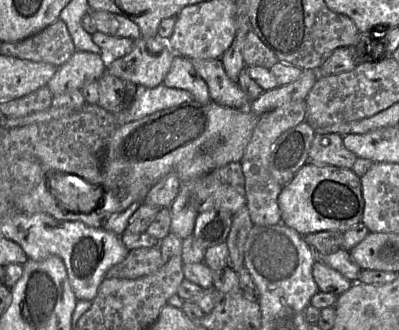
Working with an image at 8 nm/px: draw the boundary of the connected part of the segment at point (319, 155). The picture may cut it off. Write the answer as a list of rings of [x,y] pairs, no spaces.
[[[334,133],[316,134],[309,150],[309,161],[316,165],[351,169],[357,156],[345,147],[342,138]]]

